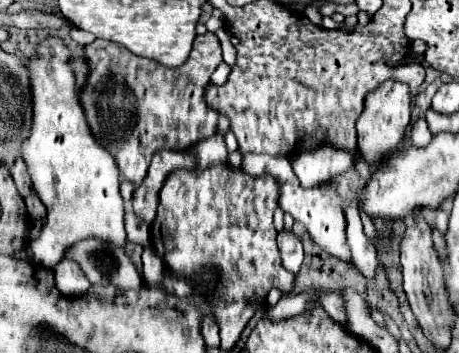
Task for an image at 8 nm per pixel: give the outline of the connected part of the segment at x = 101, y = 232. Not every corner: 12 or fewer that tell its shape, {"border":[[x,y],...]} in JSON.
{"border":[[56,37],[28,65],[20,155],[48,209],[28,249],[126,247],[114,157],[94,139]]}

